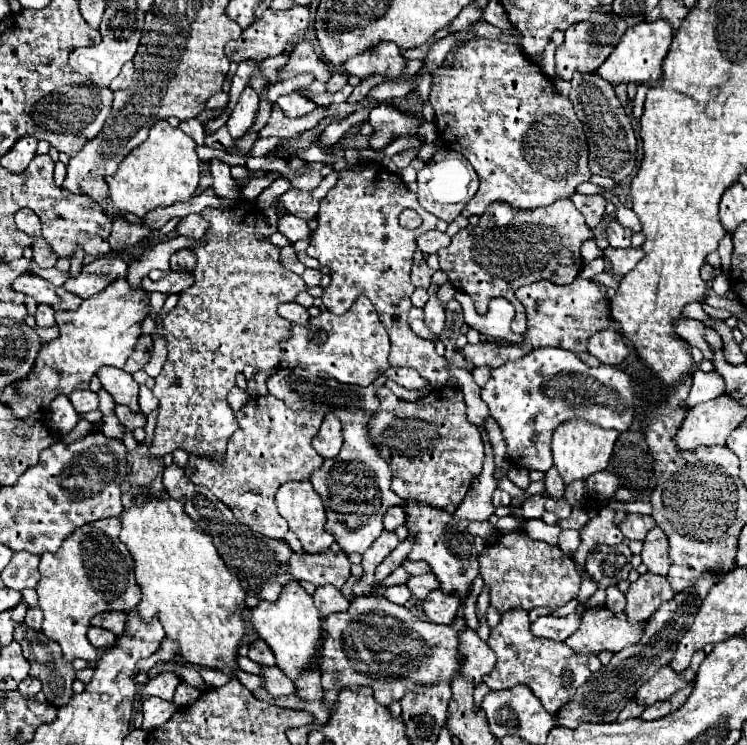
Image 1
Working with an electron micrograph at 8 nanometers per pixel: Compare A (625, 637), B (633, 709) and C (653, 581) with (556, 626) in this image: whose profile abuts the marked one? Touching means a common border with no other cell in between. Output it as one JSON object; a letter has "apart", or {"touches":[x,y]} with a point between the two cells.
{"A":{"touches":[575,630]},"B":"apart","C":"apart"}

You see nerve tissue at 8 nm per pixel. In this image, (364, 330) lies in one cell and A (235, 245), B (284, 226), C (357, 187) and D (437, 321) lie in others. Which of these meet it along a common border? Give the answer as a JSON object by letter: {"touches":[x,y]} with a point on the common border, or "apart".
{"A":{"touches":[280,345]},"B":"apart","C":{"touches":[377,315]},"D":"apart"}

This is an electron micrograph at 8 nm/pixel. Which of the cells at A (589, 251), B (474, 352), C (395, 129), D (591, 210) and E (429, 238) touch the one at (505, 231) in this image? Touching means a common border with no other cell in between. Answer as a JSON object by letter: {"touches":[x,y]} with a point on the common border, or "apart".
{"A":{"touches":[580,249]},"B":{"touches":[533,284]},"C":"apart","D":{"touches":[581,214]},"E":{"touches":[445,247]}}

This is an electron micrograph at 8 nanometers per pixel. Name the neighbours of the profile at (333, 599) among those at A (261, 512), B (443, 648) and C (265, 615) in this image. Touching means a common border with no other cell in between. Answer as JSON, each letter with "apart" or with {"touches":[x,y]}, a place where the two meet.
{"A":"apart","B":{"touches":[340,611]},"C":{"touches":[316,606]}}

